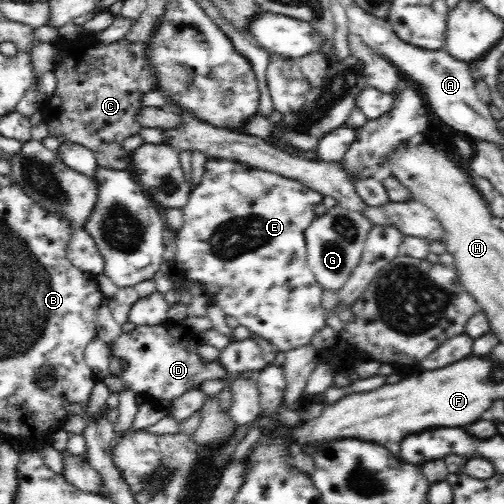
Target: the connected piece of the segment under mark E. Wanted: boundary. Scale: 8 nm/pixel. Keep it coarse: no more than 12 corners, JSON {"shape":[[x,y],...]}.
{"shape":[[208,157],[178,274],[286,352],[326,326],[323,194]]}

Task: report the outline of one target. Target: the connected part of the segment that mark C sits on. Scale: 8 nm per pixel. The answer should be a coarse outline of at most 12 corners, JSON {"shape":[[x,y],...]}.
{"shape":[[56,38],[49,136],[129,170],[146,43]]}

